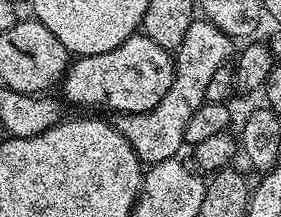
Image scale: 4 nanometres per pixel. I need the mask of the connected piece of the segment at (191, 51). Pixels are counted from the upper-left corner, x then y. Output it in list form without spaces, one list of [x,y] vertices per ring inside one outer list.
[[[204,18],[194,19],[187,30],[187,38],[175,50],[173,81],[163,94],[159,106],[146,112],[123,112],[112,117],[114,130],[125,138],[142,165],[152,166],[164,160],[174,159],[180,148],[186,147],[187,121],[201,104],[206,103],[205,91],[211,82],[211,74],[219,70],[234,55],[234,41]]]

